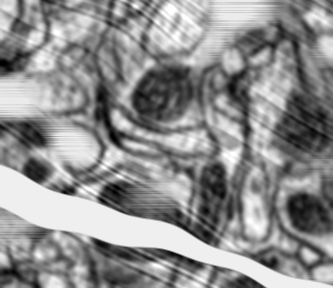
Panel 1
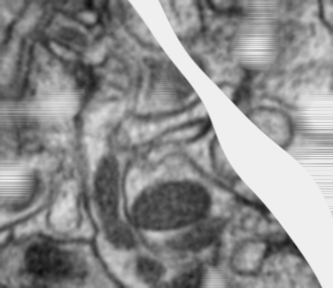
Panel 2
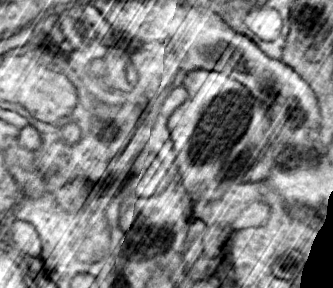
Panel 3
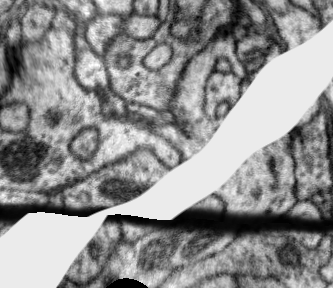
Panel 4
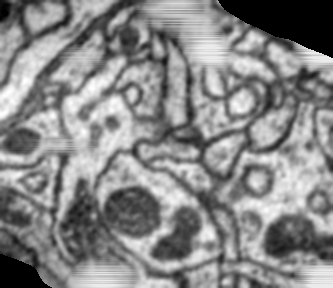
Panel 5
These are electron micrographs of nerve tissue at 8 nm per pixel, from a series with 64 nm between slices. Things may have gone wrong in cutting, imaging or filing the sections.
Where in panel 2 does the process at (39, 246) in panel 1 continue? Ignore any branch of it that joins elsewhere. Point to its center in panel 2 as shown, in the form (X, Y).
(266, 228)

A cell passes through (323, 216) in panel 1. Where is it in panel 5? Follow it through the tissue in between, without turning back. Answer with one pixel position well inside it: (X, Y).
(24, 144)

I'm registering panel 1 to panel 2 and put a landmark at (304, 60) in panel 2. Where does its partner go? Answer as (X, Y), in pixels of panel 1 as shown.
(54, 75)

